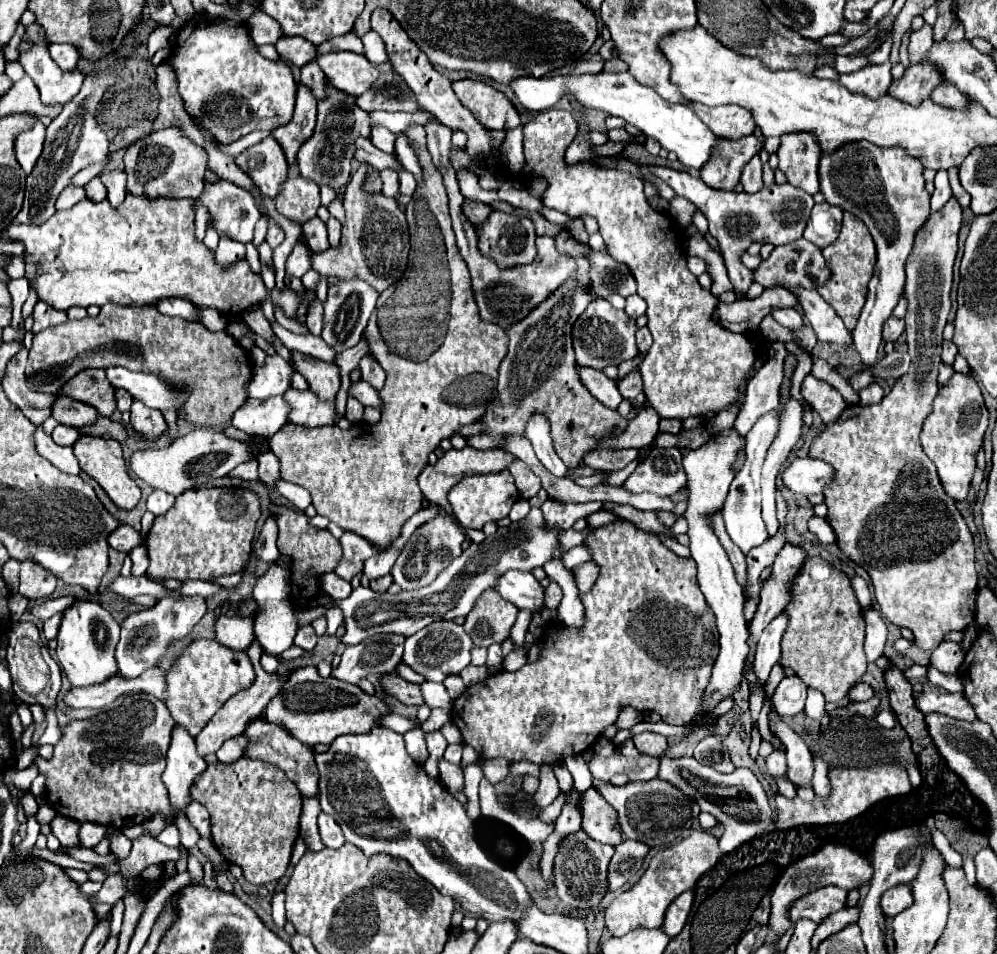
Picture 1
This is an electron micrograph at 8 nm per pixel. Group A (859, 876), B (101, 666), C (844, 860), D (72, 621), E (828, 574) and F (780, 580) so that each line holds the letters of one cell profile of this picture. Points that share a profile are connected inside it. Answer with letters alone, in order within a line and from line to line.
A C
B D
E
F

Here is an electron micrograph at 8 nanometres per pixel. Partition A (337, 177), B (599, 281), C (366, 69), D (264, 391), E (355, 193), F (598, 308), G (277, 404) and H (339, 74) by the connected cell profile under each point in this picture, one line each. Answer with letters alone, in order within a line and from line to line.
A
B
C H
D
E
F
G

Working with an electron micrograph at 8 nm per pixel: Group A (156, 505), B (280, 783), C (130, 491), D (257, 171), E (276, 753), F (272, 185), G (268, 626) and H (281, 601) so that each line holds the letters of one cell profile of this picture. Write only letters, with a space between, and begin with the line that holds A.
A
B
C
D F
E
G H

